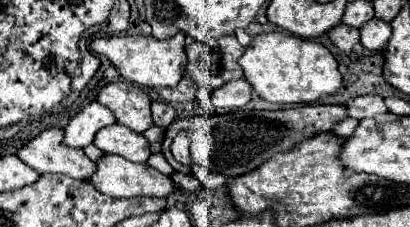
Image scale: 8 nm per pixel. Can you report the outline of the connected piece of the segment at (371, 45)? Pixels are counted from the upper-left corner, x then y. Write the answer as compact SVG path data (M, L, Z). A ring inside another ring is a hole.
M371 19L361 27L361 45L369 51L383 51L391 39L391 25L387 21Z

